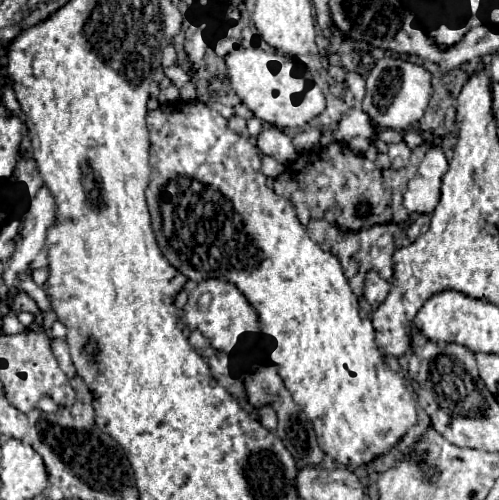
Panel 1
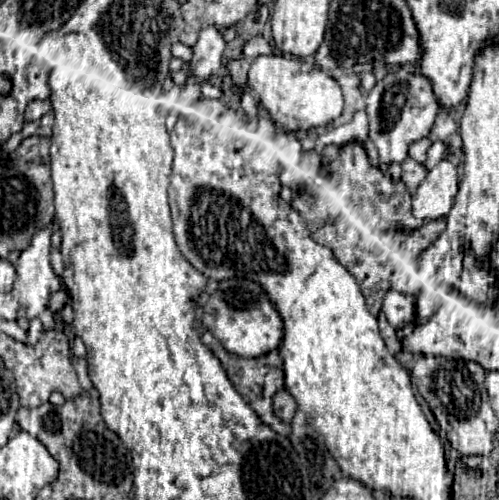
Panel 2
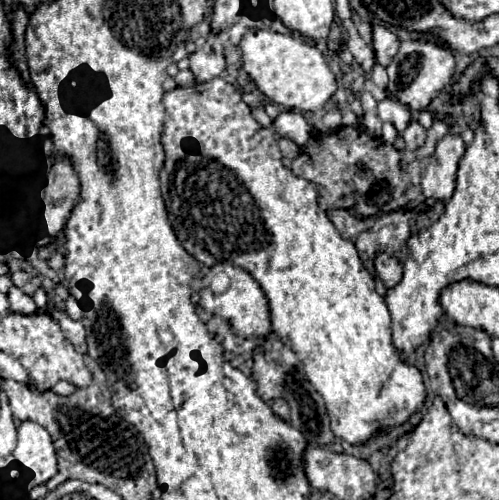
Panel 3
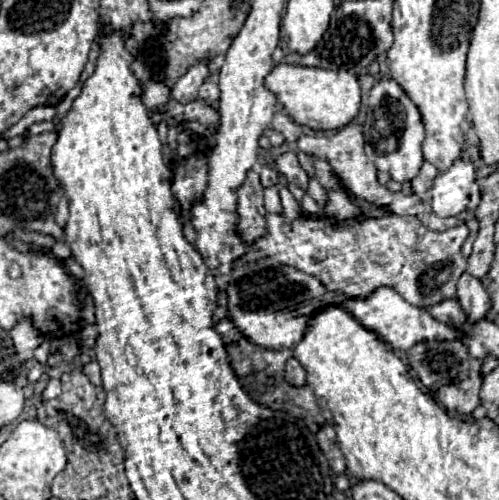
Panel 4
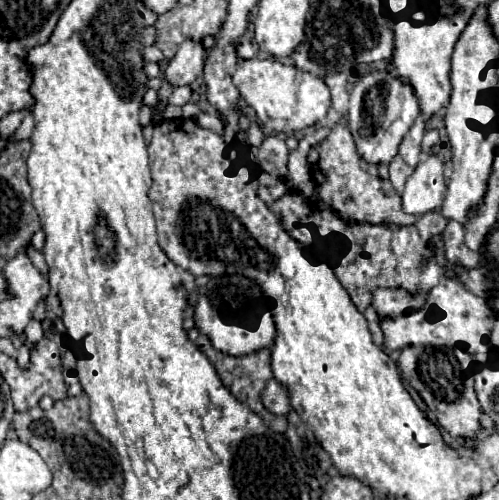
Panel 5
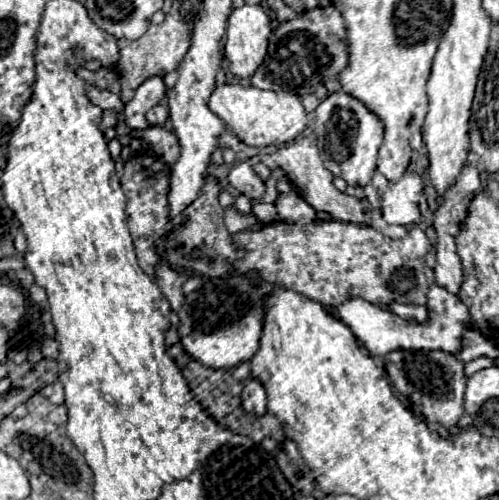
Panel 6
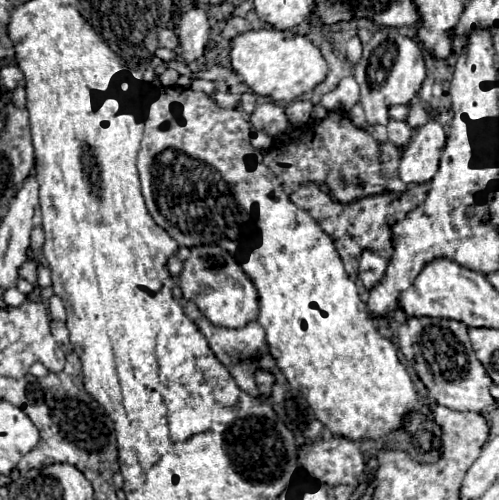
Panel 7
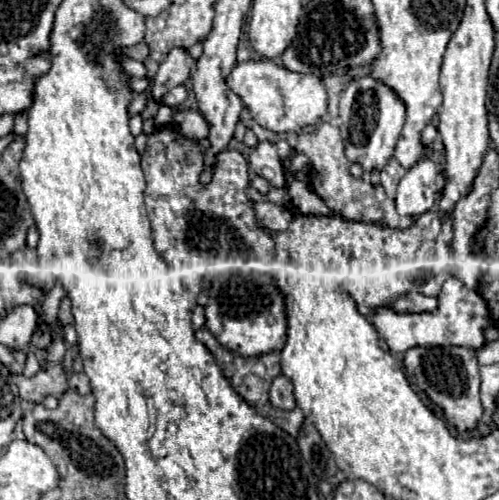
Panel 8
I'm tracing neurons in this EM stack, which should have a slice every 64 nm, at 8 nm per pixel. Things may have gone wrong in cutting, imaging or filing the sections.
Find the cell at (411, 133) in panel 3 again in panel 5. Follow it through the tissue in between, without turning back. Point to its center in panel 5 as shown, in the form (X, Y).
(400, 171)

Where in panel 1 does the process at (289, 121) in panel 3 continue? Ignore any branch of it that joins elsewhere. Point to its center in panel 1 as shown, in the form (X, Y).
(272, 142)

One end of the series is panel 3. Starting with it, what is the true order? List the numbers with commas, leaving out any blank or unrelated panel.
3, 1, 7, 2, 5, 8, 6, 4

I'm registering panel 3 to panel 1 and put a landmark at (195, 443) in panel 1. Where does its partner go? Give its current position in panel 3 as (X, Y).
(210, 428)

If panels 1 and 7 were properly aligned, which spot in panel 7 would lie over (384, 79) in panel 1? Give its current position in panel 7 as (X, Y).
(384, 49)

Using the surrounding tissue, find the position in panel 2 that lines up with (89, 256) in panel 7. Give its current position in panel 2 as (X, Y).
(110, 286)

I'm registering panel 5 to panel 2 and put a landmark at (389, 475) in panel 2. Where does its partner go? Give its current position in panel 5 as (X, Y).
(382, 466)

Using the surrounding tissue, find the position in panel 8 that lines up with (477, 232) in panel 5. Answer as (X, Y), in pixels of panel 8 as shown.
(471, 232)

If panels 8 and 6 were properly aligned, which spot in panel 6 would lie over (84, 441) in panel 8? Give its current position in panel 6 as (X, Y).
(56, 450)

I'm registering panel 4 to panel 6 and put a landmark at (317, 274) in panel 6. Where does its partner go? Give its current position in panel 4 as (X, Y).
(355, 274)

